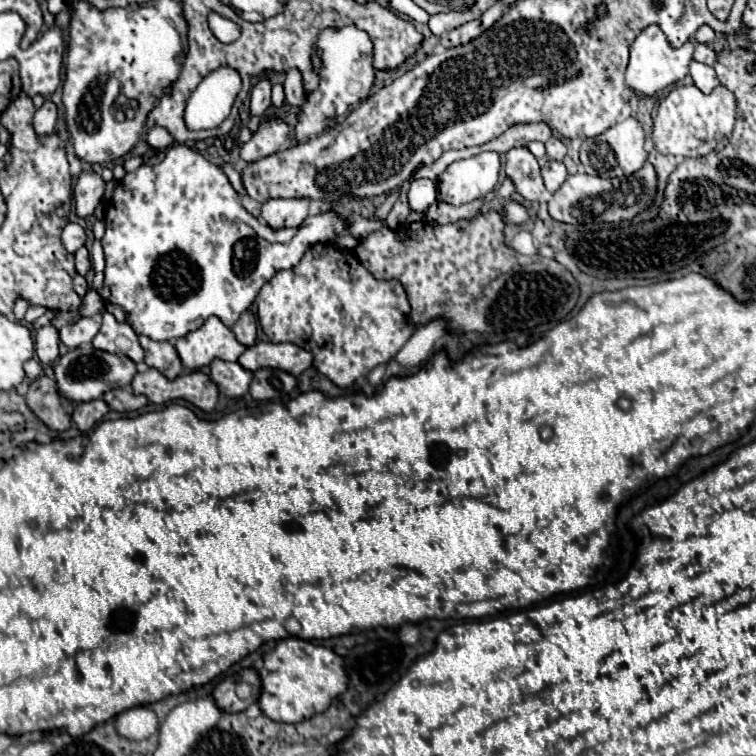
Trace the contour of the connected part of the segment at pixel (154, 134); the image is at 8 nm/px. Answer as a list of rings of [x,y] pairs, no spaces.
[[[152,127],[148,133],[146,133],[146,141],[150,147],[154,149],[168,149],[172,143],[174,143],[174,137],[164,129],[164,127]]]

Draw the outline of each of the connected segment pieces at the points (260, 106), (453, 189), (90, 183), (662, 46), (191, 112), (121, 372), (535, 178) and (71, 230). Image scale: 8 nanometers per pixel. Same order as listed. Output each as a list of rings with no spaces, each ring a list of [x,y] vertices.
[[[260,79],[250,95],[250,115],[262,115],[270,107],[270,91],[272,85],[268,79]]]
[[[494,151],[454,161],[436,181],[438,201],[450,205],[464,205],[494,191],[500,167],[502,167],[500,155]]]
[[[82,173],[74,185],[74,203],[76,203],[76,213],[80,217],[88,217],[94,213],[96,205],[100,203],[104,195],[104,179],[100,173]]]
[[[648,25],[630,45],[630,63],[626,69],[626,83],[636,93],[654,95],[688,75],[688,63],[692,61],[692,53],[694,53],[692,41],[686,41],[682,47],[672,47],[658,25]]]
[[[220,67],[204,77],[188,99],[184,111],[186,127],[210,129],[210,125],[220,125],[230,115],[240,85],[240,75],[236,75],[230,67]]]
[[[76,347],[70,349],[60,361],[54,365],[54,379],[58,383],[58,391],[68,397],[70,401],[82,403],[82,401],[92,401],[100,399],[106,391],[118,387],[130,385],[132,377],[138,373],[136,363],[124,355],[114,355],[106,351],[98,351],[94,347]]]
[[[514,147],[504,155],[506,177],[512,179],[516,193],[526,201],[538,201],[544,193],[544,181],[536,157],[526,147]]]
[[[68,223],[62,231],[62,243],[68,249],[68,253],[76,253],[86,241],[86,233],[78,223]]]

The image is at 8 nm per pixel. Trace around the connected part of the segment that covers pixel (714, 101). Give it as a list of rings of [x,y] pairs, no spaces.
[[[678,85],[676,89],[672,89],[658,105],[656,117],[652,119],[652,141],[654,141],[654,149],[658,149],[660,153],[668,153],[668,155],[682,155],[682,157],[702,157],[708,155],[712,149],[716,148],[718,139],[722,137],[730,137],[732,134],[736,120],[736,97],[730,89],[726,89],[724,85],[718,85],[710,95],[702,93],[700,89],[696,89],[696,85]]]

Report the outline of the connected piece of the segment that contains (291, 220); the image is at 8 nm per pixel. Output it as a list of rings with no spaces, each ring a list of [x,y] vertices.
[[[292,197],[292,199],[268,199],[262,205],[262,219],[270,227],[298,227],[308,217],[310,199]]]

